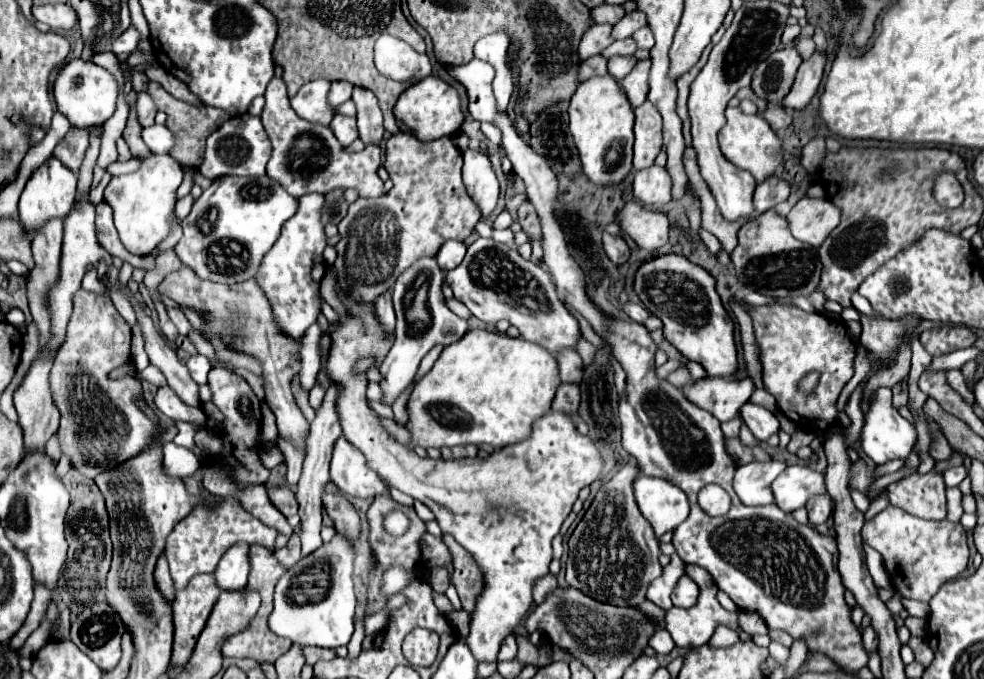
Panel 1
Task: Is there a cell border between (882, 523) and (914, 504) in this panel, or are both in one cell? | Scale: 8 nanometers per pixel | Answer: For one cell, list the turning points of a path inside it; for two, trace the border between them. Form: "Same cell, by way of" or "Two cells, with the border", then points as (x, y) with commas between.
Two cells, with the border (889, 504), (899, 507), (902, 511), (906, 511), (906, 513), (920, 519), (944, 520), (946, 518)

